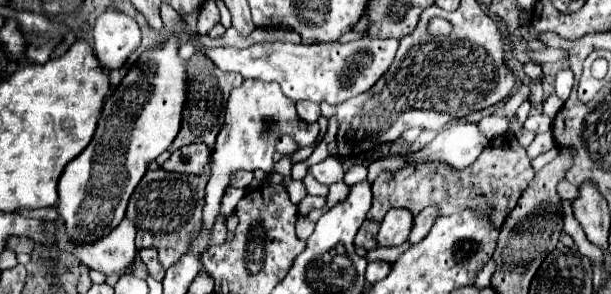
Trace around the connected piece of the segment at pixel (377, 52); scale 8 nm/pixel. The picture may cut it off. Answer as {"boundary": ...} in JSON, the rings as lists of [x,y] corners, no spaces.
{"boundary":[[[362,37],[350,43],[318,43],[318,45],[294,45],[294,43],[256,43],[246,49],[234,47],[202,47],[202,53],[222,71],[240,73],[244,79],[276,81],[282,91],[294,101],[326,101],[328,105],[340,105],[350,97],[368,91],[390,67],[398,49],[398,39],[370,39]]]}

